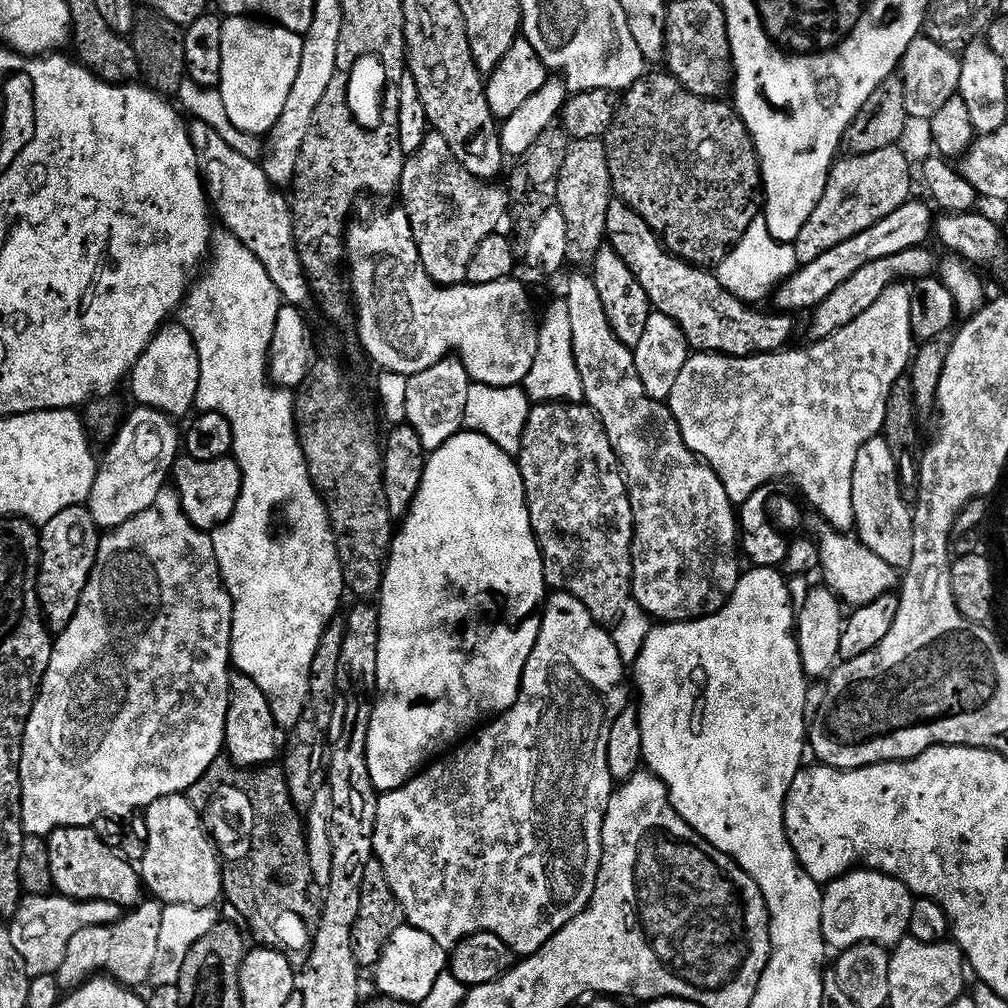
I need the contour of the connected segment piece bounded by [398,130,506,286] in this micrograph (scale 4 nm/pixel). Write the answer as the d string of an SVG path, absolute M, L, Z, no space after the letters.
M434 130L424 137L419 149L411 153L403 161L400 169L400 186L398 197L404 203L404 212L408 215L408 224L412 227L410 239L416 243L420 255L420 265L424 272L437 286L463 284L468 279L468 267L478 242L493 235L500 224L500 216L506 212L506 196L496 189L495 183L480 180L471 176L462 165L450 154L450 146L446 146L446 138L442 138Z

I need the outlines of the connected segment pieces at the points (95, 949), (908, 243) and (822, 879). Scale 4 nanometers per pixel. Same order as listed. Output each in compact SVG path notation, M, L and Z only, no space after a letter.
M141 903L135 910L121 915L115 924L96 924L93 928L78 930L78 934L70 938L60 962L58 977L61 982L76 986L93 974L103 974L121 986L132 986L143 972L145 975L150 964L150 930L158 924L158 908L152 904Z
M909 199L894 214L882 218L882 222L874 222L866 230L854 234L854 238L846 238L846 242L838 242L826 254L818 254L814 262L799 265L793 276L787 276L774 290L776 296L775 311L785 314L807 313L826 300L827 295L834 294L846 278L850 278L857 270L862 270L866 262L878 262L878 258L890 258L890 254L902 254L902 250L919 248L925 243L924 239L931 235L934 226L933 209L927 203Z
M813 767L802 769L797 776L795 773L787 781L786 791L782 796L782 831L788 837L788 847L792 849L800 869L808 875L809 880L823 886L842 874L842 865L836 861L836 776L851 776L855 770Z

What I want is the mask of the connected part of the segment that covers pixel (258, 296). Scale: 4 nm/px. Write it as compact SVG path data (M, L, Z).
M227 230L211 237L207 264L204 277L197 279L185 295L178 323L196 343L200 377L195 407L200 412L217 412L226 418L232 431L231 455L240 467L240 497L232 516L211 533L216 565L220 567L220 578L232 605L230 660L239 675L252 680L264 692L277 729L284 730L299 722L304 703L309 703L310 666L324 629L335 617L332 615L340 604L340 592L345 591L344 572L340 568L328 511L308 477L300 440L296 437L293 393L273 386L267 377L268 343L272 340L282 297L262 262Z

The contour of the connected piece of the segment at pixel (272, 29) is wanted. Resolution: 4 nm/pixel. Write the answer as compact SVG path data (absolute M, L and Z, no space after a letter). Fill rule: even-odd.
M229 16L221 26L221 78L218 91L226 116L238 130L263 137L278 122L298 74L301 33L246 16Z

